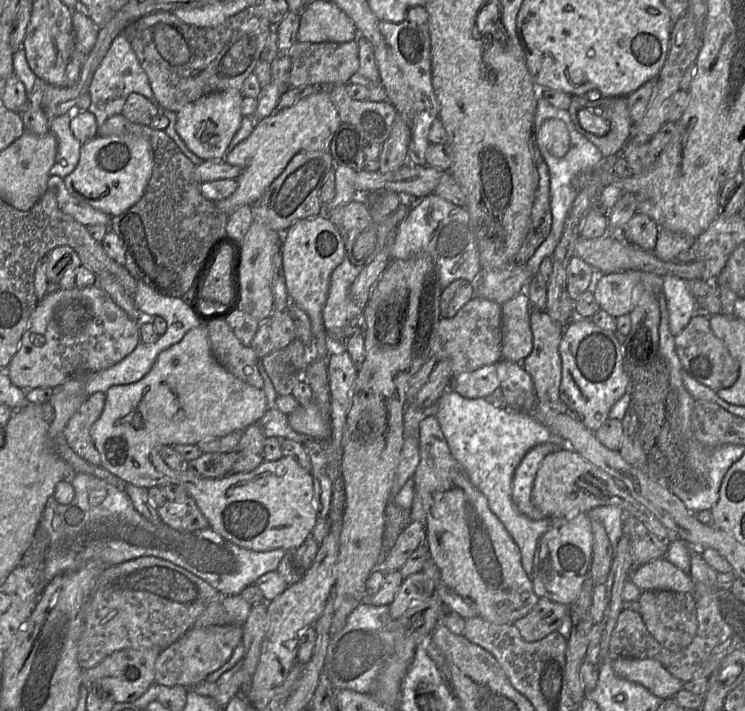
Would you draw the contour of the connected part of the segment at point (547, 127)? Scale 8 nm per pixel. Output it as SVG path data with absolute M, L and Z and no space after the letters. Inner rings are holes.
M556 118L547 119L535 133L538 148L544 147L549 154L562 158L570 149L570 135L566 124Z

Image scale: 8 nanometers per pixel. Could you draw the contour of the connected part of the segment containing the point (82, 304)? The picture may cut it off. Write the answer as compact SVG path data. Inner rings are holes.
M98 285L59 289L39 300L24 331L20 345L7 369L15 386L28 390L36 387L54 388L77 374L103 371L130 354L141 341L140 323L128 317Z

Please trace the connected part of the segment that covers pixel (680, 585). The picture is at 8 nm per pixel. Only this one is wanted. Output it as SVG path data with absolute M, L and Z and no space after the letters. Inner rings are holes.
M665 558L637 567L629 579L642 591L694 592L691 575L683 572Z

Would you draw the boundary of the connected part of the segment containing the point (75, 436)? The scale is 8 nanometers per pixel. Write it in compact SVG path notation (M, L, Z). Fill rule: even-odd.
M104 392L88 395L64 429L64 437L69 447L78 456L94 465L101 464L101 457L91 437L91 427L100 417L105 402Z

